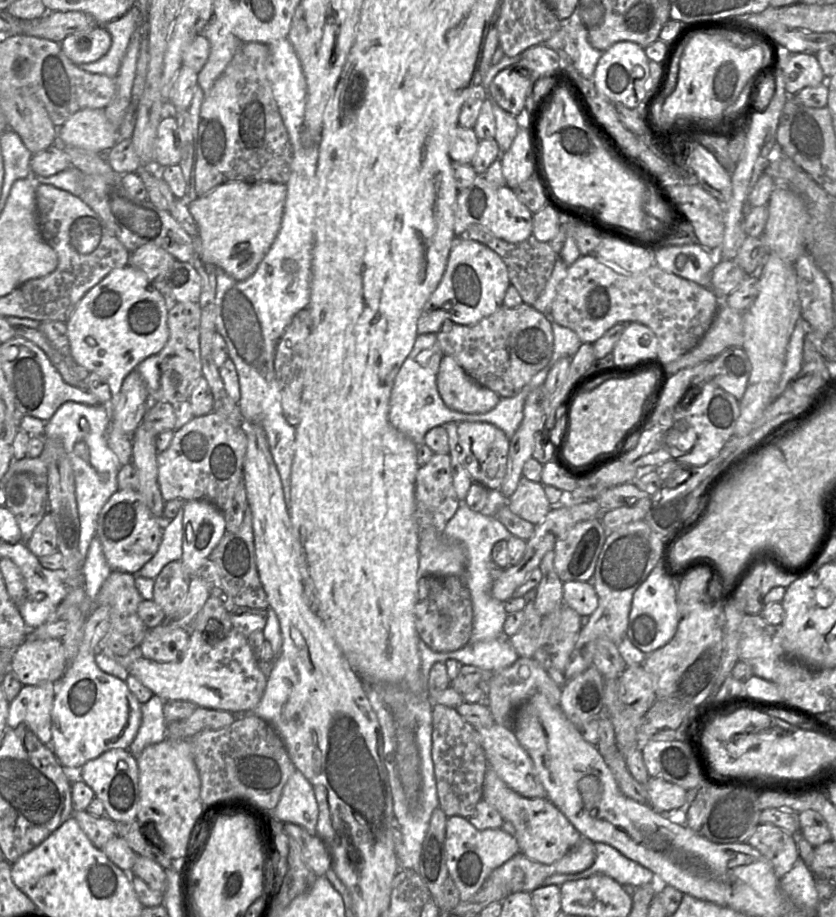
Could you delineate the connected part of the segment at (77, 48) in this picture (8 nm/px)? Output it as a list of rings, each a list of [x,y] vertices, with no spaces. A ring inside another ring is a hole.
[[[95,26],[87,31],[68,36],[60,47],[66,57],[76,65],[99,60],[110,49],[111,35],[103,26]]]

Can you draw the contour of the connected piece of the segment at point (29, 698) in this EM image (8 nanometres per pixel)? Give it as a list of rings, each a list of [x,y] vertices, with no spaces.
[[[54,683],[25,685],[8,707],[7,726],[27,726],[46,746],[51,742]]]

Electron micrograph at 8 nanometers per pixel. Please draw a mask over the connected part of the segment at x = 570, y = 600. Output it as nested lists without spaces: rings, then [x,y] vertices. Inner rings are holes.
[[[591,581],[563,583],[563,603],[581,617],[588,618],[598,606],[598,596]]]

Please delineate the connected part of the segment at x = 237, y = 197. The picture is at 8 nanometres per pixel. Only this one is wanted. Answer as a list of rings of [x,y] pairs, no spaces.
[[[230,181],[219,185],[215,189],[213,189],[208,194],[198,197],[197,199],[188,203],[189,211],[196,222],[198,228],[198,234],[201,239],[201,260],[206,263],[213,264],[217,267],[217,269],[223,270],[226,274],[234,278],[238,281],[243,281],[249,278],[258,268],[259,264],[269,251],[272,246],[274,240],[276,239],[279,230],[281,228],[285,202],[287,197],[287,186],[282,183],[273,183],[273,182],[254,182],[247,183],[243,181]]]

